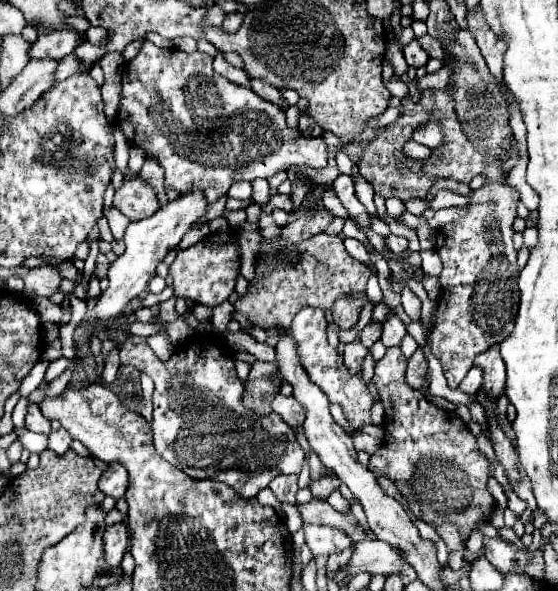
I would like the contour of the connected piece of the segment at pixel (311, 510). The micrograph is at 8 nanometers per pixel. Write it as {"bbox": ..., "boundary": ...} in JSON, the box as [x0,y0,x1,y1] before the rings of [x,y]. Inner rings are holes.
{"bbox":[297,500,369,542],"boundary":[[[311,500],[307,504],[297,504],[303,522],[307,524],[327,524],[333,528],[341,528],[349,534],[349,538],[353,542],[361,542],[361,540],[369,540],[369,536],[357,526],[353,514],[339,514],[337,510],[333,510],[327,502],[321,500]]]}

